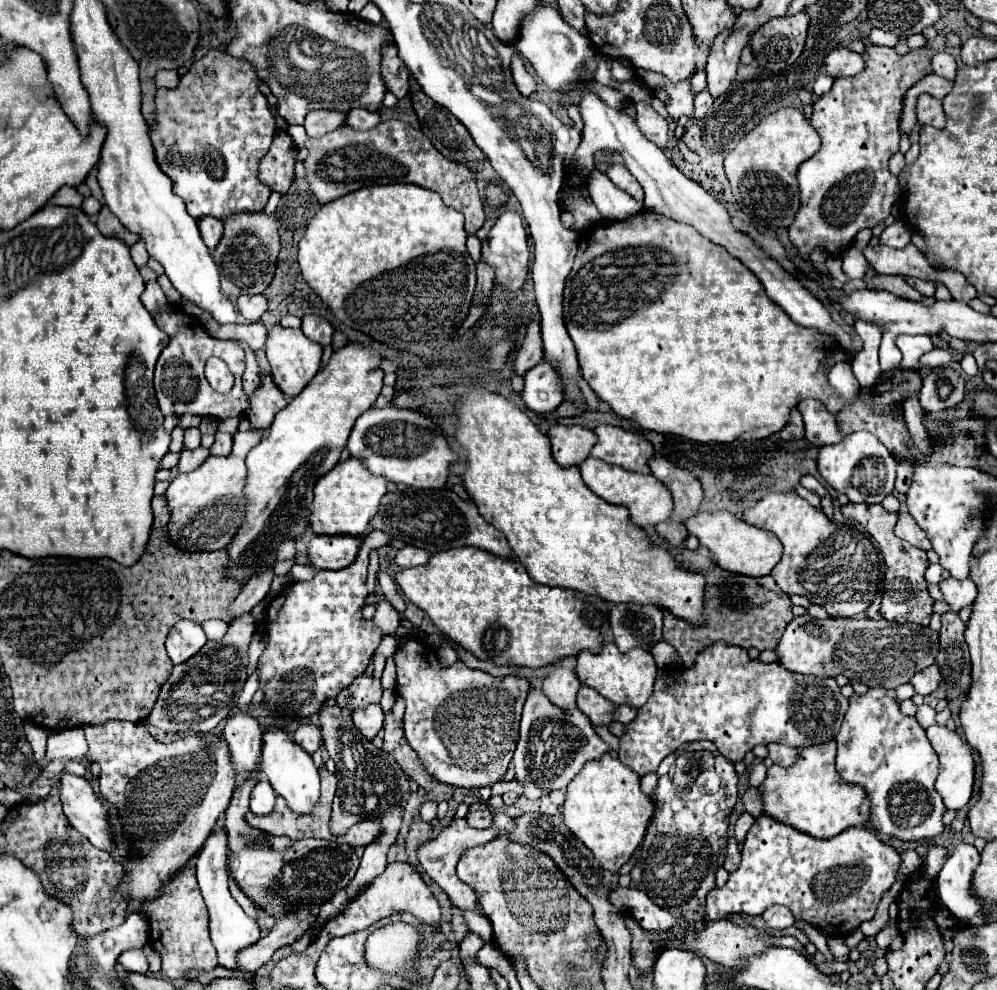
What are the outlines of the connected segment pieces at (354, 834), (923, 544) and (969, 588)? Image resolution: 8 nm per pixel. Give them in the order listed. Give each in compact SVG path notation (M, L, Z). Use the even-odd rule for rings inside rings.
M360 821L348 829L346 835L336 837L340 843L348 843L350 847L366 847L374 843L382 835L380 821Z
M900 513L894 533L896 533L900 539L908 541L910 545L914 545L914 547L920 547L920 549L924 549L924 551L932 549L932 543L928 541L926 533L922 533L922 531L918 529L916 521L914 521L908 513Z
M946 579L940 583L940 591L944 593L944 601L950 605L952 611L960 611L962 607L968 607L974 603L976 599L976 585L972 579L964 579L964 581L958 581L958 579Z

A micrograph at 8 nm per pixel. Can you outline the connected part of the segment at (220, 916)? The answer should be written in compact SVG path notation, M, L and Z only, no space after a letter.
M222 821L216 823L214 831L210 833L210 837L206 839L202 851L196 857L196 875L198 875L198 885L202 891L202 897L206 901L208 913L210 913L210 937L212 943L218 951L218 961L220 967L226 969L236 969L236 961L234 955L238 949L252 945L254 941L260 939L260 929L258 923L252 921L242 907L236 903L236 899L230 895L230 877L228 877L228 869L226 869L226 859L228 859L228 847L226 847L226 829L222 827Z

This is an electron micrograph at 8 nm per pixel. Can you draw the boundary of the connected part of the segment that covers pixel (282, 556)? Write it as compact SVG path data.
M288 539L288 541L284 541L282 545L278 548L276 552L278 561L293 559L296 555L296 545L292 539Z

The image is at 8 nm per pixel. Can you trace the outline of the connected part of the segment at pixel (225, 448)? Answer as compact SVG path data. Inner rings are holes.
M216 433L216 441L210 447L212 455L220 455L220 457L228 457L232 451L232 435L228 433Z

